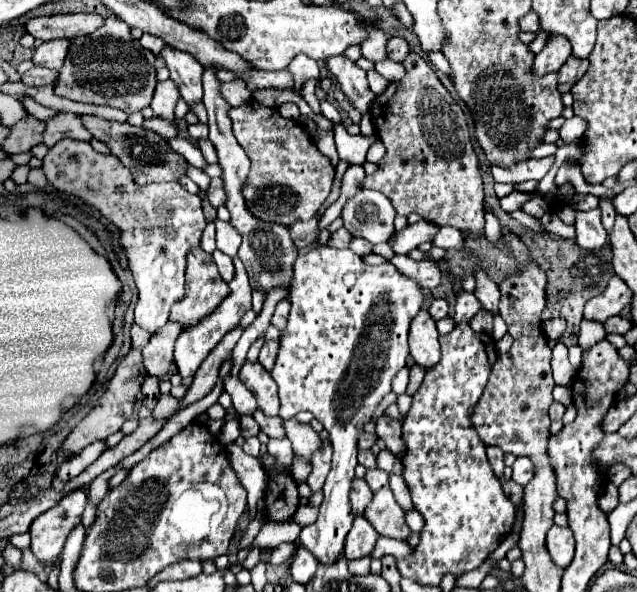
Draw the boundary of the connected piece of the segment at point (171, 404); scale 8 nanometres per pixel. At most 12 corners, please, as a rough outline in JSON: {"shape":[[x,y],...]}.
{"shape":[[160,394],[152,415],[156,419],[172,416],[179,399]]}

